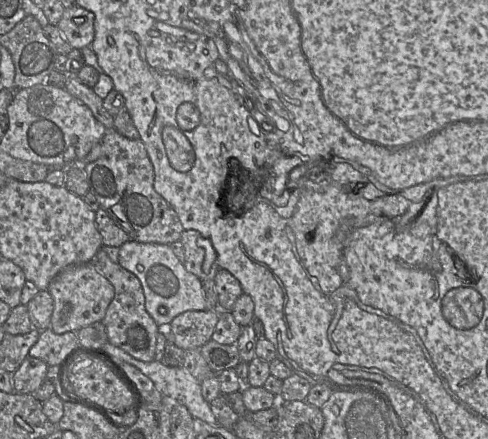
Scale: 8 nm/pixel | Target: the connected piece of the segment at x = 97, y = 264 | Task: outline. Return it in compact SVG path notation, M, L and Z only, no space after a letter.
M102 249L94 255L89 263L98 273L102 274L114 288L114 297L101 321L105 326L108 342L119 347L137 360L143 362L155 360L159 327L146 311L144 292L139 279L118 263L114 263Z

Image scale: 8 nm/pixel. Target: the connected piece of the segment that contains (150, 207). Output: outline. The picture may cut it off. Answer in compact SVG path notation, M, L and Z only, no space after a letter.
M115 128L106 129L101 140L103 156L84 165L84 171L92 192L100 208L122 228L130 240L141 243L171 244L181 239L184 228L174 209L154 189L154 168L142 140L132 140L119 134Z

